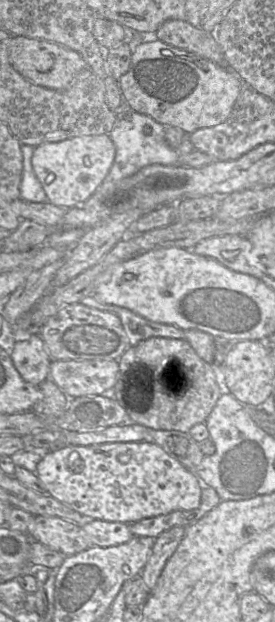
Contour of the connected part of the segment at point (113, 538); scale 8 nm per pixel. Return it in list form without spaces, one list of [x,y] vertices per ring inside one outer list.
[[[90,520],[82,527],[91,546],[112,547],[129,542],[134,535],[130,525],[121,522]]]

